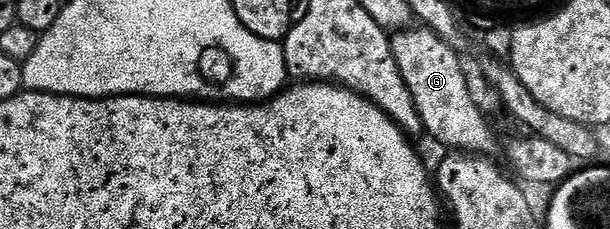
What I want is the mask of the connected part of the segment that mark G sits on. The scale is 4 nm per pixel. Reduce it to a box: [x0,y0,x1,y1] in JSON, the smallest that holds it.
[389,26,497,157]

